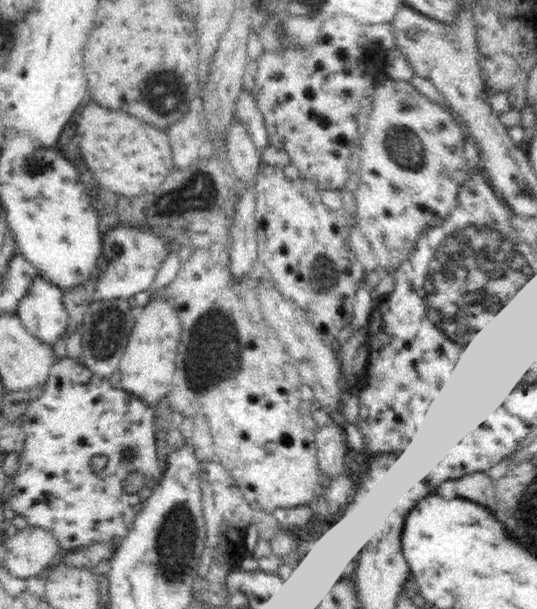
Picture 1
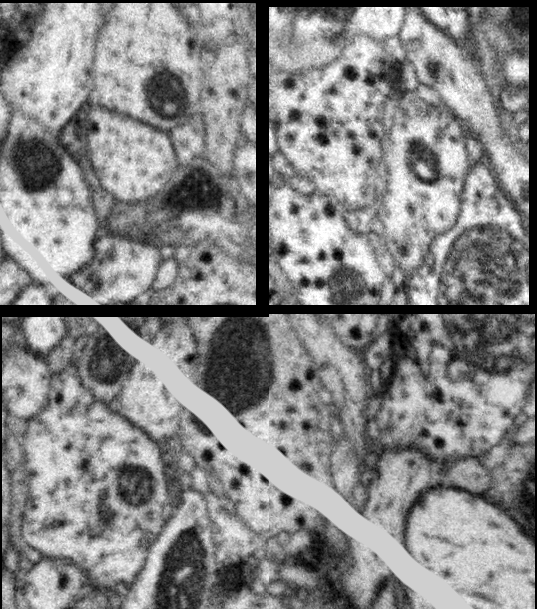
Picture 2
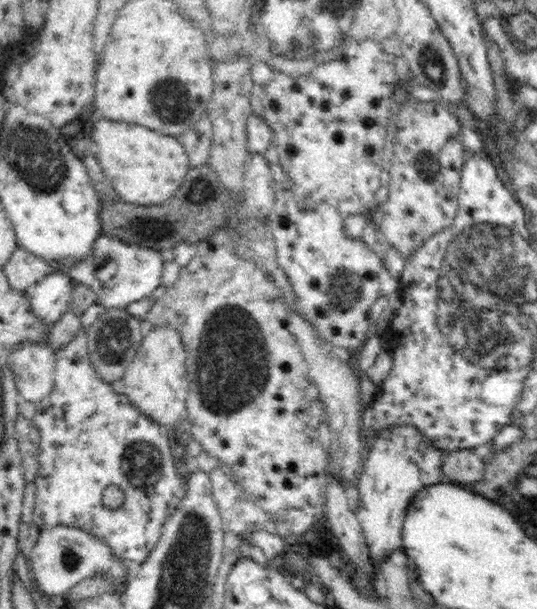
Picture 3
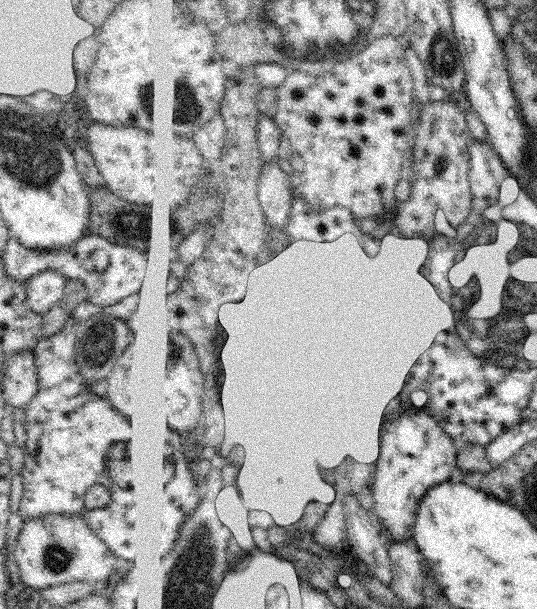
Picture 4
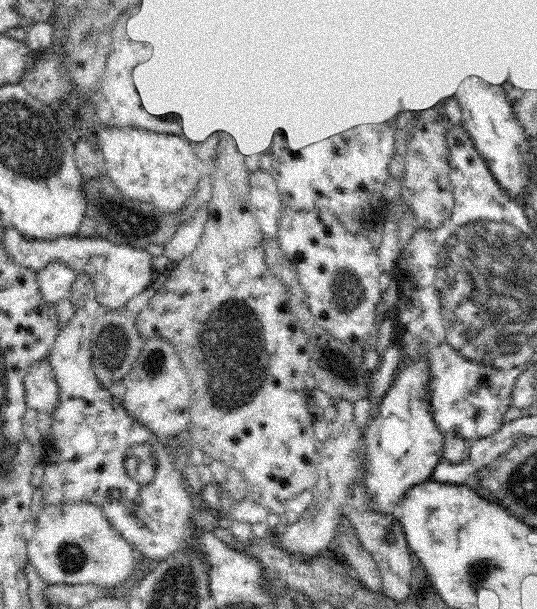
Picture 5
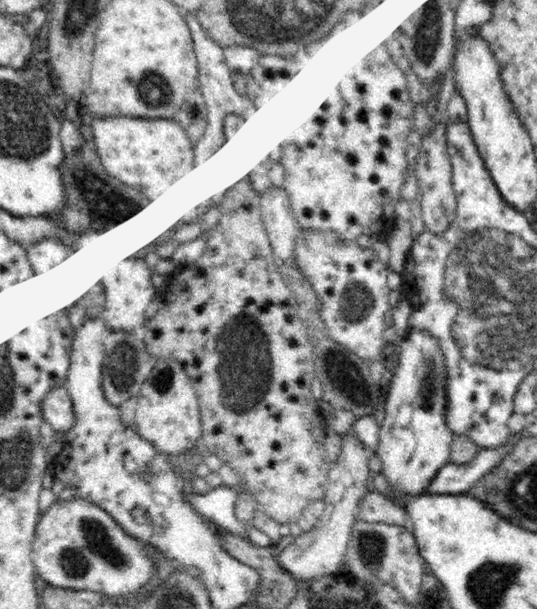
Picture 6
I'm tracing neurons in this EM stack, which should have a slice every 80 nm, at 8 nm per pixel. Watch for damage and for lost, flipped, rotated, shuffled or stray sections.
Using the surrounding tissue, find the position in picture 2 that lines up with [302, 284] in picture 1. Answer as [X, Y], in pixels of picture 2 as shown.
[324, 294]

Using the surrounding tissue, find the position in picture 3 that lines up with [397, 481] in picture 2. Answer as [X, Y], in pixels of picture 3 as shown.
[391, 481]

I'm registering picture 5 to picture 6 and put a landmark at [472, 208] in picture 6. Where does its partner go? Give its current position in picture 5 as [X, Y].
[467, 200]

